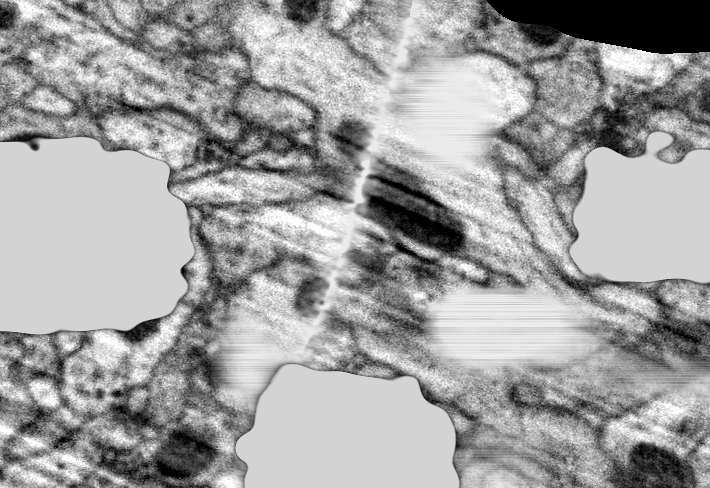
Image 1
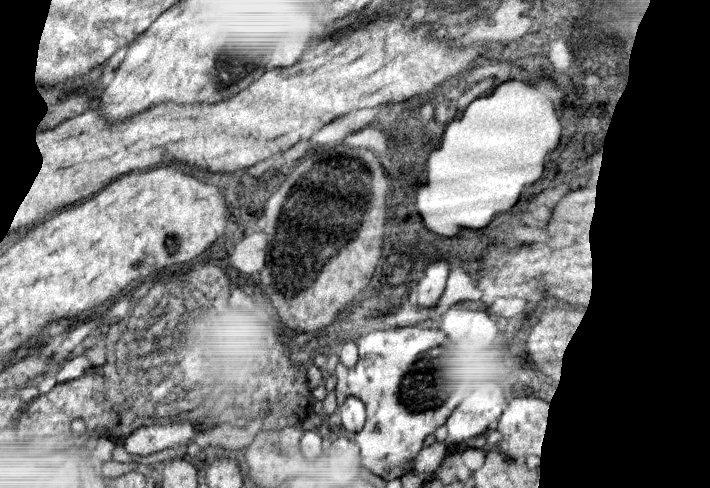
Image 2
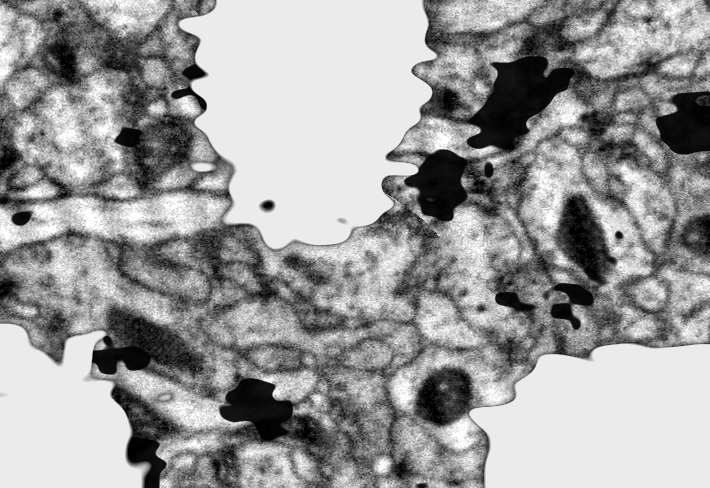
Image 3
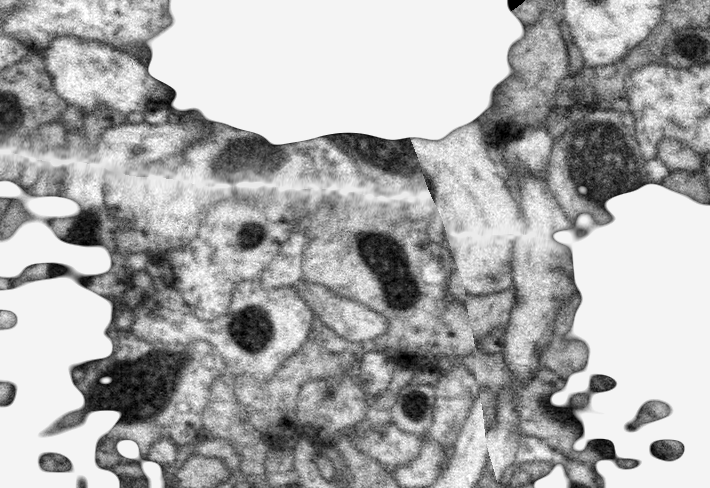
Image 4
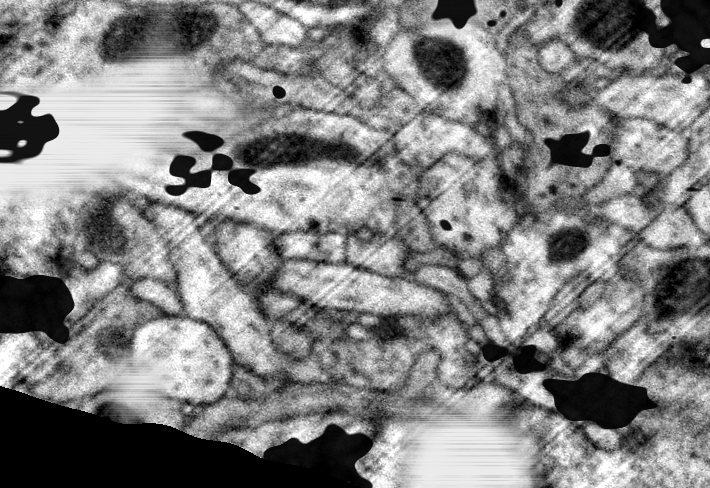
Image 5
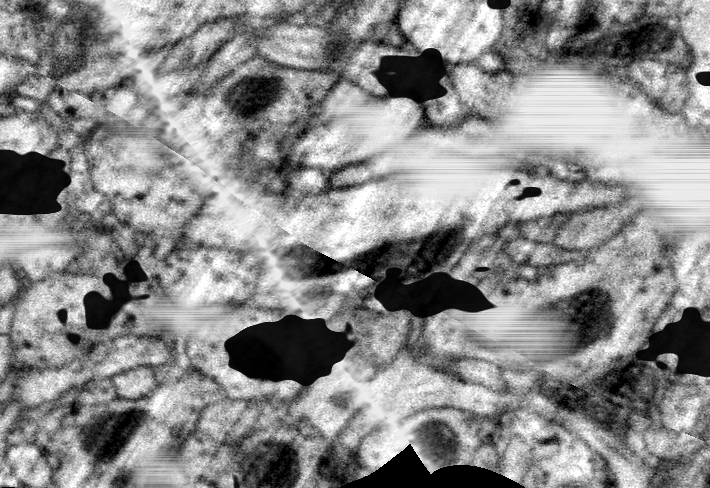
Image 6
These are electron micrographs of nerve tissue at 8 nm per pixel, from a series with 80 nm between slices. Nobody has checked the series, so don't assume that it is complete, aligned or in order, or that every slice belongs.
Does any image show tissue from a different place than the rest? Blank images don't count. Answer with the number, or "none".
2

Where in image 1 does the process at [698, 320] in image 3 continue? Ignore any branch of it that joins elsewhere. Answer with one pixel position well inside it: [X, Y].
[43, 389]

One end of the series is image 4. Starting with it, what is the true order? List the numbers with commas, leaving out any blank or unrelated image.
4, 1, 3, 5, 6

